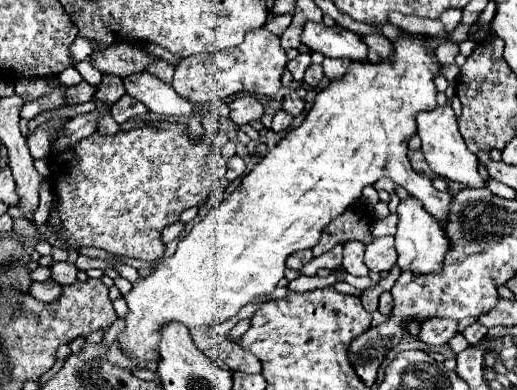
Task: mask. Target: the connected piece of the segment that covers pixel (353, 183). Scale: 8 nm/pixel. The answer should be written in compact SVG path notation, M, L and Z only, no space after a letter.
M421 34L401 36L391 44L393 54L389 60L381 60L379 64L371 64L369 60L353 62L343 78L331 80L331 84L315 96L303 124L291 128L287 136L279 140L277 146L269 150L247 176L243 176L237 190L179 240L177 252L171 258L161 258L151 276L133 284L133 290L125 296L129 306L129 314L125 316L127 328L119 334L117 342L121 350L131 354L135 366L159 360L159 330L167 322L183 322L189 330L213 326L215 322L225 322L235 316L253 298L273 292L285 274L287 256L303 248L313 248L319 242L321 230L333 218L341 216L345 208L361 196L365 186L375 184L383 176L391 178L411 196L421 200L423 208L439 220L441 228L445 228L453 196L435 190L429 178L413 172L407 158L409 138L417 132L417 112L427 112L437 106L437 88L433 80L439 74L439 62L435 54L425 48L425 38Z

